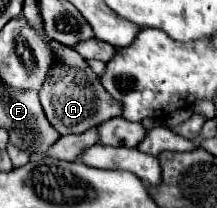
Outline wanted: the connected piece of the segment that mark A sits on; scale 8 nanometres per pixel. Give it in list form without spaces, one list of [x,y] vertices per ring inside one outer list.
[[[50,39],[52,49],[56,57],[60,57],[54,63],[54,69],[46,75],[46,81],[40,89],[40,103],[46,111],[48,121],[60,131],[60,135],[70,135],[70,133],[82,133],[86,129],[98,127],[100,123],[120,117],[122,107],[116,105],[114,97],[110,97],[104,89],[102,83],[98,81],[98,75],[88,67],[86,59],[80,57],[72,47],[66,47],[54,39]]]

